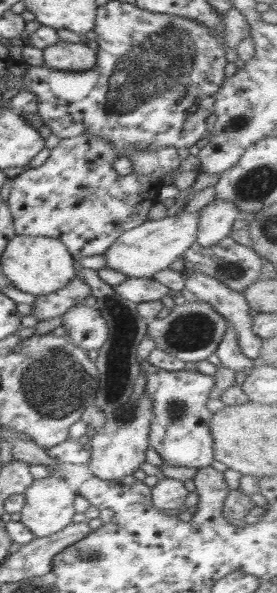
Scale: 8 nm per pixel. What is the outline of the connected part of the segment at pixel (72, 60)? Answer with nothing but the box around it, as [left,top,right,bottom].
[43,41,97,71]

